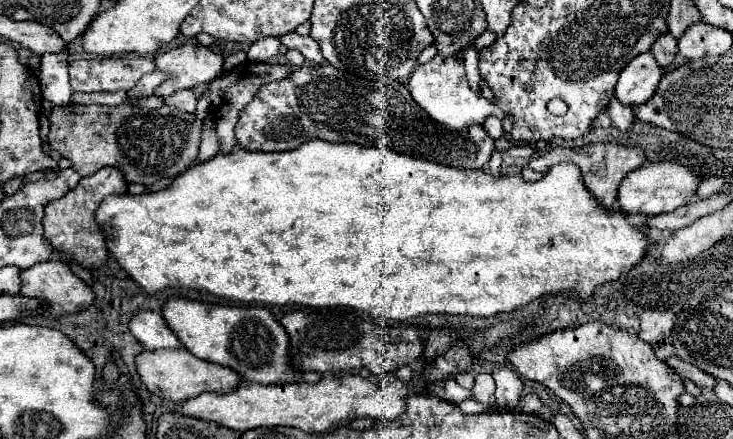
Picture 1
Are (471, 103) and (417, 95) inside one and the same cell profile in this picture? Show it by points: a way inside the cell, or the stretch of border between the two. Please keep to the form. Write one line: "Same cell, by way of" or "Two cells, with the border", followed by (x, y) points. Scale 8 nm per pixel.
Same cell, by way of (468, 108)

